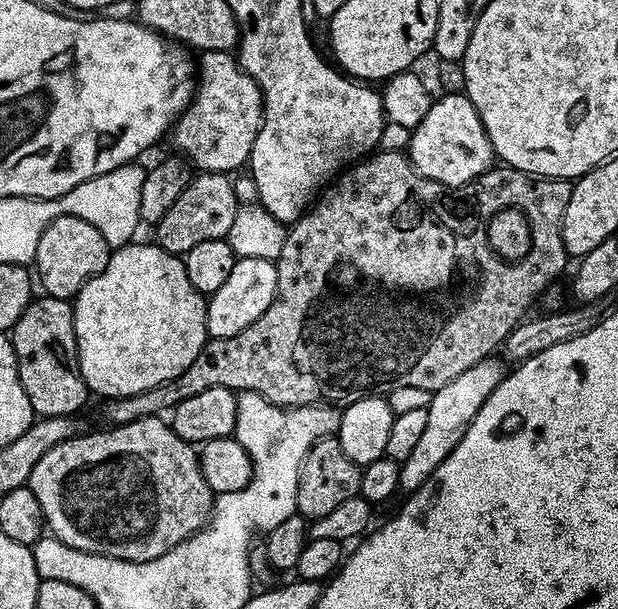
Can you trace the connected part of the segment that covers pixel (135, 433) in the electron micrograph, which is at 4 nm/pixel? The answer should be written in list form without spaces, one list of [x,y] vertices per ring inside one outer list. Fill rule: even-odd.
[[[145,417],[120,427],[111,425],[103,430],[107,431],[95,431],[92,435],[80,433],[74,439],[67,439],[61,445],[49,449],[49,453],[45,453],[45,457],[41,457],[41,461],[37,461],[37,465],[33,465],[29,484],[31,492],[33,497],[37,497],[37,502],[41,504],[46,530],[65,545],[69,545],[73,549],[81,549],[85,553],[97,553],[105,557],[124,559],[130,563],[153,561],[153,557],[161,557],[161,553],[169,553],[169,549],[173,549],[190,535],[197,534],[205,526],[207,520],[211,518],[213,492],[209,489],[209,485],[205,485],[205,477],[201,477],[196,448],[181,437],[177,437],[177,433],[171,428],[171,424],[166,418]]]

